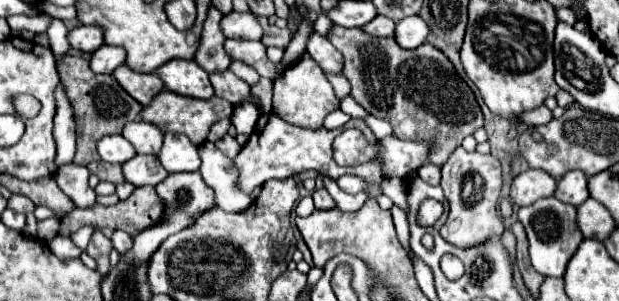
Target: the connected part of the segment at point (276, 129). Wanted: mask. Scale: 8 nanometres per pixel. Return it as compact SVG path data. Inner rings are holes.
M274 111L262 113L260 119L256 121L254 133L250 135L248 143L242 147L242 151L236 157L236 165L242 177L242 189L246 189L246 193L252 193L256 187L264 185L270 179L288 179L294 177L302 171L318 171L322 175L328 175L330 179L338 179L342 175L358 175L366 181L370 181L368 187L368 195L370 197L378 197L382 193L380 189L380 181L382 177L382 169L378 165L378 161L374 163L362 163L356 167L340 167L336 165L334 157L332 157L332 139L340 133L340 129L334 131L326 131L322 129L302 129L302 127L294 127L290 123L286 123L282 117L278 117Z

